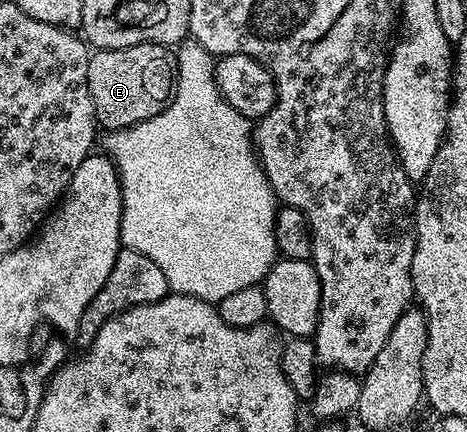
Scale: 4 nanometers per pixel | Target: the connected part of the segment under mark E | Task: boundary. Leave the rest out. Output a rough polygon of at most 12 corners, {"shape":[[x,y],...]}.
{"shape":[[166,44],[91,53],[101,129],[154,118],[176,90]]}

